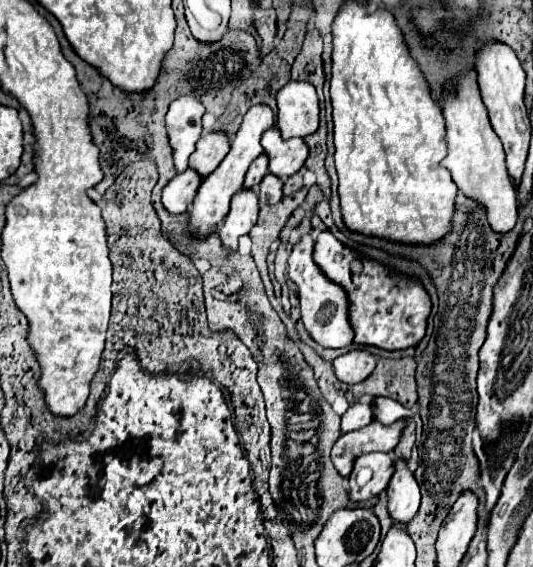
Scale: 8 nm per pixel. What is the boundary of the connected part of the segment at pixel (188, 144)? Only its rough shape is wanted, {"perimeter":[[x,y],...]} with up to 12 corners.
{"perimeter":[[179,97],[167,113],[175,171],[201,137],[205,107],[197,97]]}

